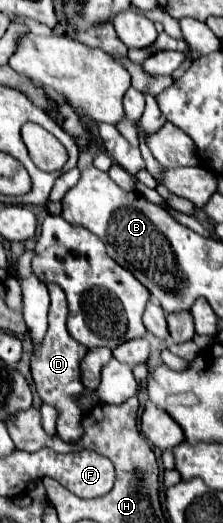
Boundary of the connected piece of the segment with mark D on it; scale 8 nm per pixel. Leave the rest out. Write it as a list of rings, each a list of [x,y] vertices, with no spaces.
[[[47,284],[49,296],[51,296],[51,306],[49,306],[49,330],[43,340],[43,346],[39,352],[31,356],[31,374],[35,380],[35,388],[45,404],[51,404],[57,410],[57,434],[65,442],[79,442],[83,436],[83,416],[85,412],[79,406],[79,396],[87,390],[85,384],[81,382],[81,360],[89,352],[87,346],[81,346],[69,336],[67,330],[67,298],[61,286],[57,284]]]

